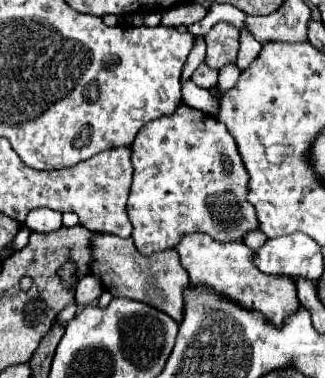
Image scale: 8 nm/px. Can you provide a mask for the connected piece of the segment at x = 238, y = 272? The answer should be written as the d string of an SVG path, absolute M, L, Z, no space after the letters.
M187 234L177 244L177 252L181 256L181 266L187 270L195 286L203 284L223 298L229 298L237 306L263 314L275 328L283 326L285 318L299 312L301 302L297 298L295 282L289 276L273 276L257 270L253 262L253 250L249 250L243 242L217 242L207 234Z

